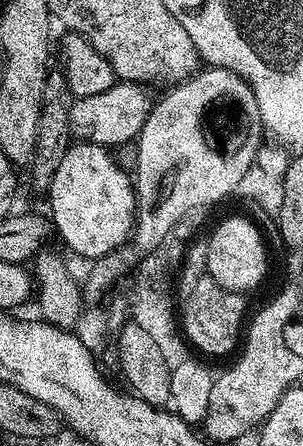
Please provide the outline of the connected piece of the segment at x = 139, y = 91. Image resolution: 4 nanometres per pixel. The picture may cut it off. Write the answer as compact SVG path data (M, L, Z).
M120 81L112 85L110 91L102 91L102 95L75 98L68 110L71 132L77 138L94 145L131 146L139 137L154 104L154 97L148 94L148 89L147 84L139 81Z

